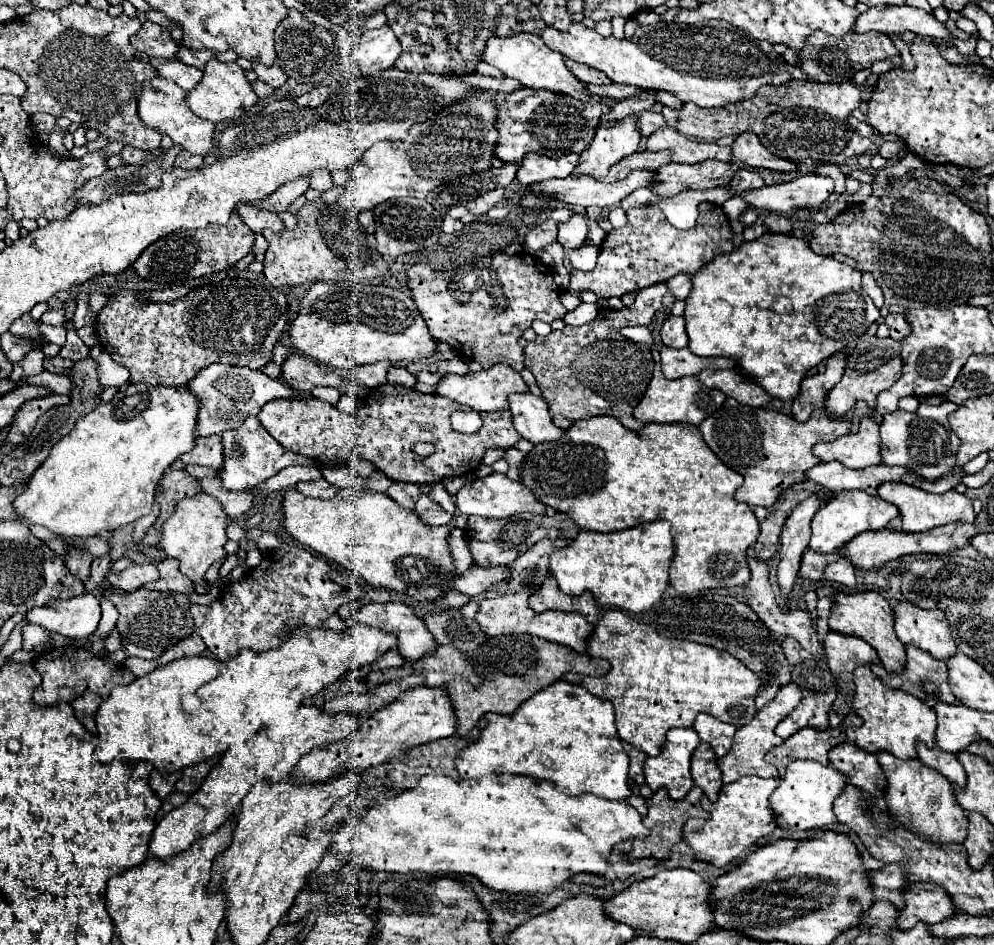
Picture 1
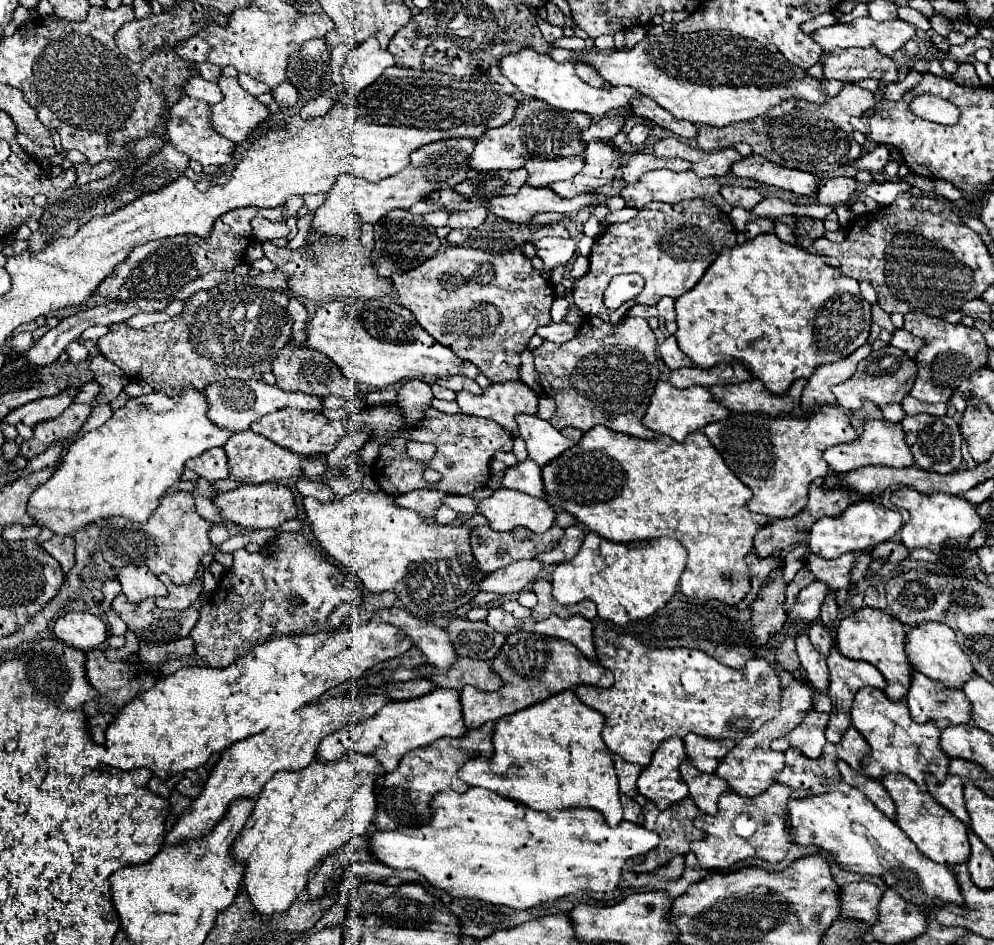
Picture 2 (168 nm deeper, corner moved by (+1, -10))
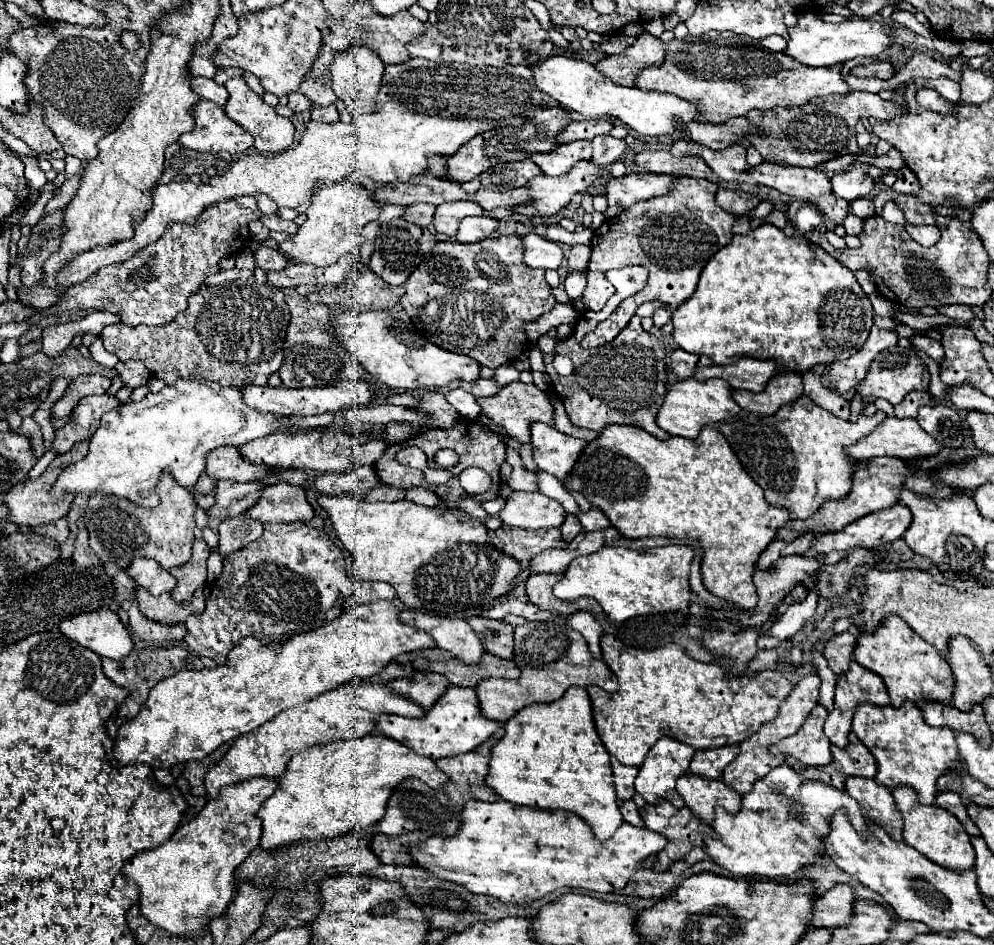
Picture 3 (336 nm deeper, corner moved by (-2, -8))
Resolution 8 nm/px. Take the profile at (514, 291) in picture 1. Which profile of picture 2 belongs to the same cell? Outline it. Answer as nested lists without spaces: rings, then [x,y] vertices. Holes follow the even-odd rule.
[[[448,247],[446,251],[438,251],[420,267],[406,271],[404,275],[392,277],[392,283],[398,291],[400,303],[412,311],[416,321],[438,343],[450,347],[460,359],[472,361],[478,371],[484,373],[492,383],[518,381],[520,353],[528,347],[530,337],[540,325],[552,323],[550,307],[554,301],[554,287],[532,267],[530,259],[522,255],[520,247],[502,255],[492,255],[488,251],[472,247]]]

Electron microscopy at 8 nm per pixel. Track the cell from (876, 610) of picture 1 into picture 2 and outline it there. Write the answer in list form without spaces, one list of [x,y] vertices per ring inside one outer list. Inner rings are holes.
[[[864,607],[840,621],[840,627],[836,631],[836,647],[848,659],[860,659],[872,663],[886,677],[888,699],[900,701],[908,693],[910,675],[912,675],[912,665],[908,663],[904,653],[904,637],[906,637],[904,625],[898,619],[892,619],[892,615],[880,609]]]

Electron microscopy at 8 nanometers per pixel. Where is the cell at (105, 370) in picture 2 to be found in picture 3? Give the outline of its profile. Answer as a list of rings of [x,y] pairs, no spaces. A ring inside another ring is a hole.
[[[121,361],[115,365],[115,369],[119,371],[119,377],[123,379],[125,387],[141,387],[141,385],[147,385],[149,381],[149,373],[147,373],[147,367],[141,363],[141,361]]]

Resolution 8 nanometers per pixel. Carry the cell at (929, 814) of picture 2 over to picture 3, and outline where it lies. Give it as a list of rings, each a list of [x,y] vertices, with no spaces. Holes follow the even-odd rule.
[[[905,785],[893,789],[893,797],[895,797],[895,805],[903,817],[903,839],[907,845],[911,845],[921,855],[925,855],[929,861],[933,861],[945,869],[951,869],[951,871],[973,869],[975,851],[971,847],[969,835],[965,833],[963,825],[959,825],[959,821],[951,813],[947,813],[945,809],[935,807],[935,805],[931,805],[931,807],[921,805],[917,801],[915,791],[911,791]]]

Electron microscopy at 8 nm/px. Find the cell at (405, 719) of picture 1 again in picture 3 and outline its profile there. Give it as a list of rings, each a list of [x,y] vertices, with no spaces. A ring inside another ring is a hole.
[[[449,687],[447,693],[427,711],[423,719],[409,719],[399,715],[381,715],[377,723],[379,731],[405,747],[413,749],[415,753],[421,753],[431,759],[445,759],[455,757],[467,751],[473,751],[477,745],[487,741],[499,727],[499,721],[491,721],[481,715],[479,699],[475,689],[463,689],[463,687]]]

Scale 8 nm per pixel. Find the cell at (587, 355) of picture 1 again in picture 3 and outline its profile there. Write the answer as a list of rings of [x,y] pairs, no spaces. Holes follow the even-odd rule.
[[[625,267],[619,271],[607,271],[605,277],[615,287],[613,297],[607,301],[607,305],[599,313],[585,311],[581,315],[581,319],[577,321],[573,335],[569,339],[557,341],[557,345],[555,345],[555,353],[567,355],[573,359],[573,363],[575,363],[573,375],[569,375],[569,377],[557,375],[557,371],[553,369],[553,355],[543,357],[547,373],[551,377],[553,391],[563,401],[571,423],[577,427],[601,433],[601,429],[605,425],[625,423],[625,425],[641,427],[657,439],[669,439],[671,435],[665,433],[663,429],[659,429],[655,423],[657,411],[663,405],[663,397],[667,393],[667,349],[663,347],[663,343],[657,337],[643,331],[641,319],[635,315],[627,323],[627,327],[613,341],[609,341],[603,347],[597,347],[597,349],[581,349],[579,347],[579,341],[582,341],[585,334],[593,331],[601,321],[607,319],[611,315],[611,311],[623,299],[631,297],[633,293],[637,293],[645,287],[647,269],[645,267]]]

